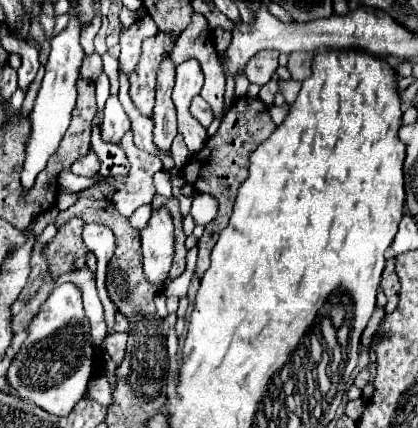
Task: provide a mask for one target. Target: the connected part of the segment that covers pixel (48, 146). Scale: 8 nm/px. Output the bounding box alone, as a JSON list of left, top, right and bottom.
[20,16,84,192]

